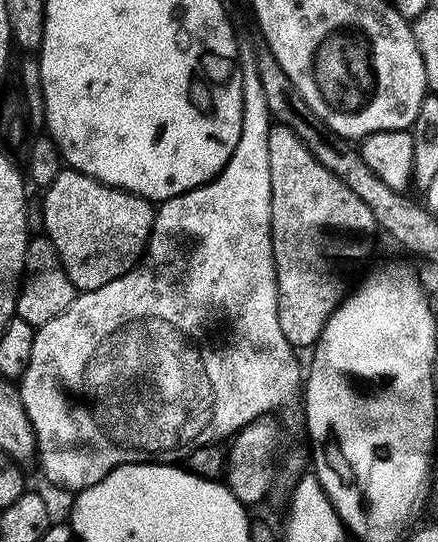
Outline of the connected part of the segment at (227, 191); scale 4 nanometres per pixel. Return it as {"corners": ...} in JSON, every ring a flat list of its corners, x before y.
{"corners":[[244,46,239,49,239,72,243,134,221,174,192,191,163,201,157,207,145,253,129,272,91,292,78,292,68,310,37,325,32,342,32,358,28,358,28,366,20,378,18,392,22,396,28,422,34,431,36,461,38,460,42,467,43,474,56,487,67,488,70,494,77,494,82,489,100,482,109,472,125,464,174,464,195,448,221,443,224,438,231,439,252,421,263,419,270,411,290,405,301,395,304,374,303,371,300,372,295,349,284,338,278,321,278,279,270,241,270,220,262,220,262,216,271,218,271,174,265,146,266,134,272,127,272,117,251,47]]}

